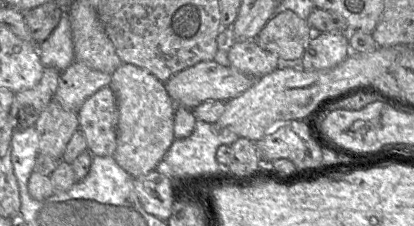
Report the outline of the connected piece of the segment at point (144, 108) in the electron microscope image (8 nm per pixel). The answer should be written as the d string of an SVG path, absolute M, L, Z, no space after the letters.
M122 64L111 75L108 87L113 91L118 107L117 147L113 159L132 177L157 169L175 139L173 124L177 107L164 84L143 68Z

